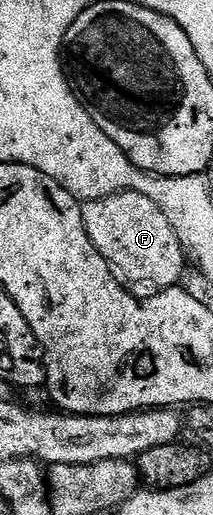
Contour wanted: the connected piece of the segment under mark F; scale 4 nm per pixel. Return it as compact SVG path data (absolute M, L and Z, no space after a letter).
M141 193L106 195L106 199L83 202L82 219L86 235L90 235L96 250L107 259L113 270L122 274L125 282L149 285L152 291L170 289L181 284L186 250L170 219L166 219L162 207L158 207L154 199L146 199L146 195Z

